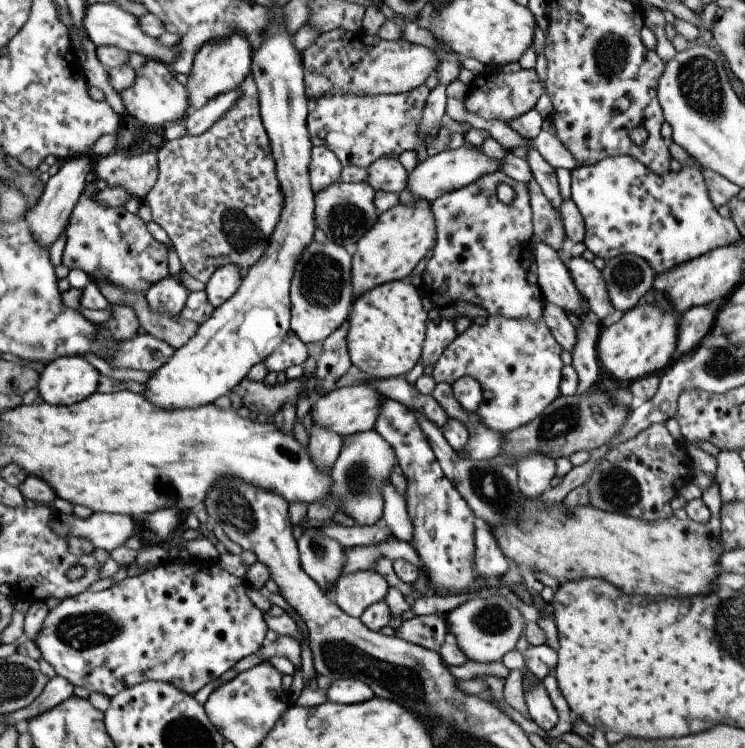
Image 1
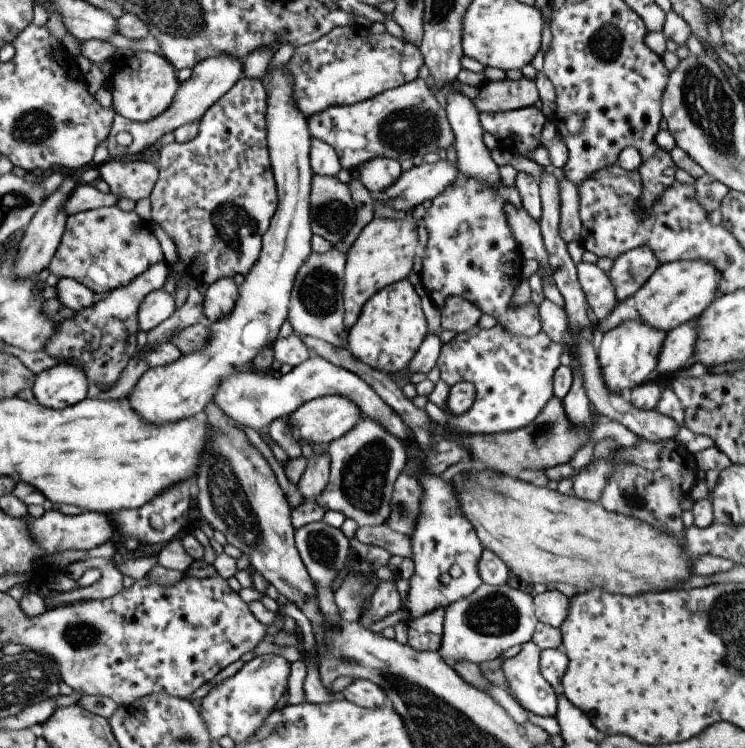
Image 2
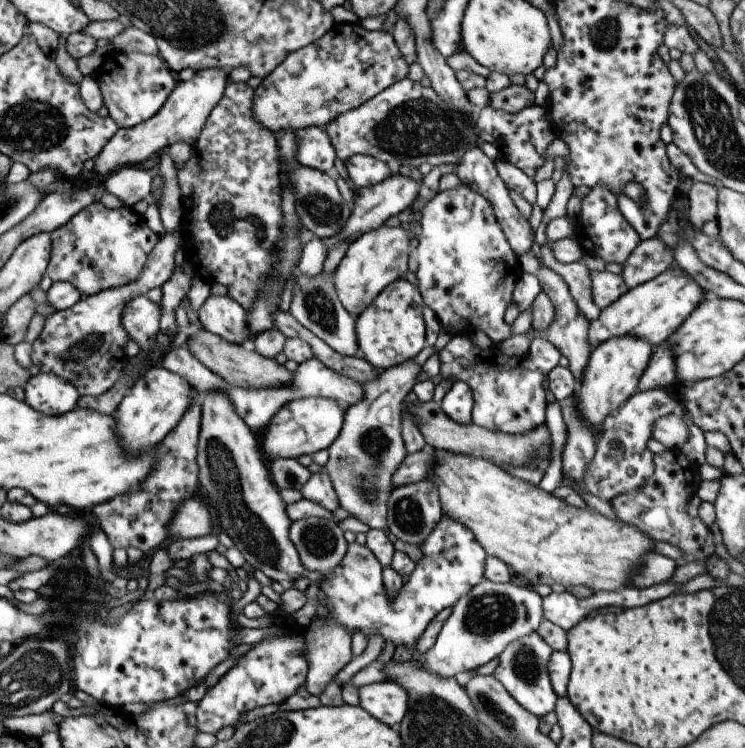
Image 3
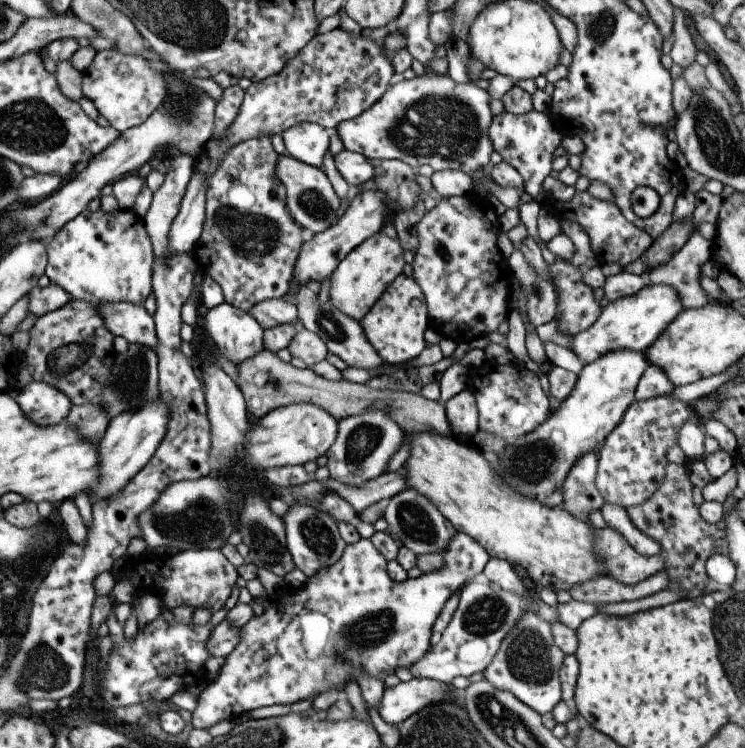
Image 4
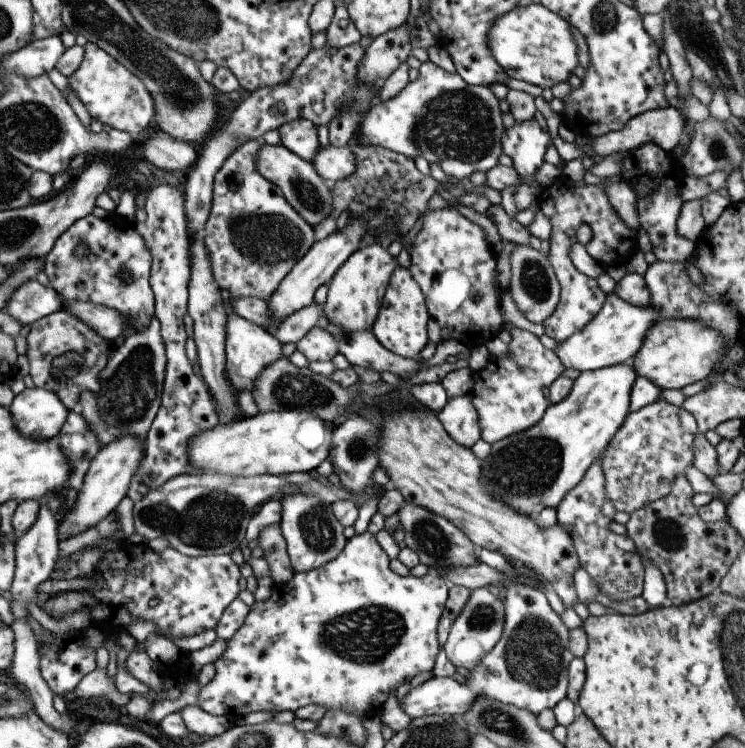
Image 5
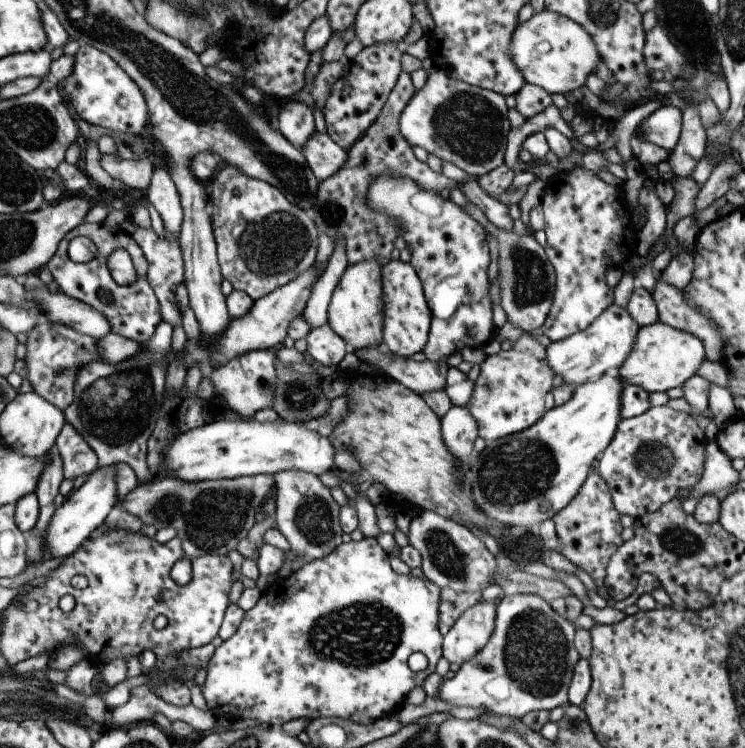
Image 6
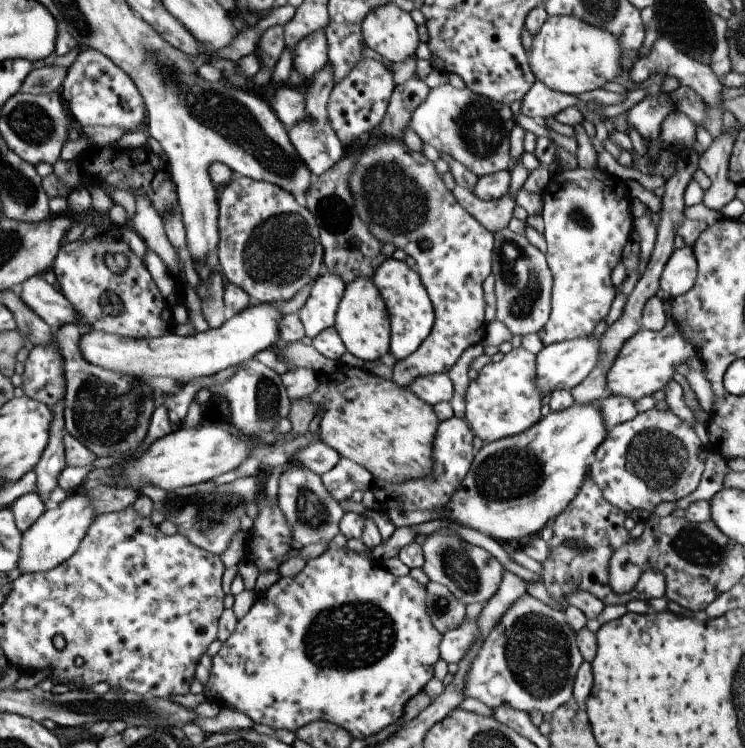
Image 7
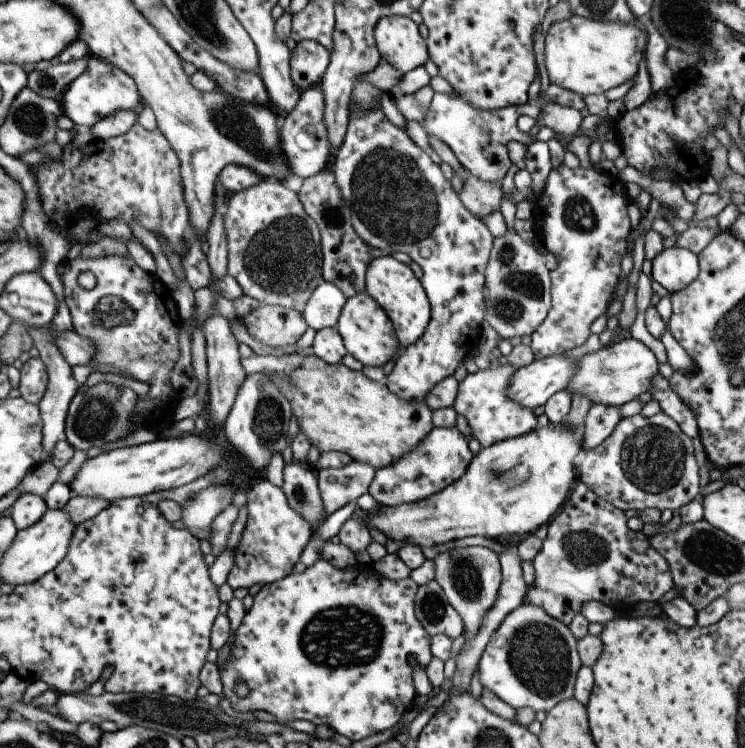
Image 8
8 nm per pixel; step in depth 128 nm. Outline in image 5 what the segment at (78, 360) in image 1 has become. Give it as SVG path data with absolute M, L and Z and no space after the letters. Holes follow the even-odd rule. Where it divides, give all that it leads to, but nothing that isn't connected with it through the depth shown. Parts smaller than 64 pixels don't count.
M37 387L15 396L9 410L14 428L25 438L56 439L69 417L69 411L54 392Z

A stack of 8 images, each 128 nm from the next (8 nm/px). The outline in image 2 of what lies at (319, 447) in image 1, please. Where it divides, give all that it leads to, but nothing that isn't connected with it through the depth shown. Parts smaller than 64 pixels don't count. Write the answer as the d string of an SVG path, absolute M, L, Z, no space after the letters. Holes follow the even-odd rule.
M327 452L322 455L314 453L308 460L304 473L294 487L300 491L304 499L314 500L324 492L331 471L329 462L330 455Z

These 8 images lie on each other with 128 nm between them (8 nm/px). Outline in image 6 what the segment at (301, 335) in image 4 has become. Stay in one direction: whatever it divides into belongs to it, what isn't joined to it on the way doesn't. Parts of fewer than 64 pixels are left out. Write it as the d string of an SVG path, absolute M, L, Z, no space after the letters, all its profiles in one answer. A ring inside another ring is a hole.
M328 324L312 328L305 337L308 343L306 355L324 366L338 366L349 347Z

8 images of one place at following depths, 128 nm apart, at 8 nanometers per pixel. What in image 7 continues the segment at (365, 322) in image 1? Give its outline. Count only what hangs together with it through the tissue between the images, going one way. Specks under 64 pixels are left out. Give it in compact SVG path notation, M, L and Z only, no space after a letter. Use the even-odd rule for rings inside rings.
M393 257L386 258L370 279L380 291L389 314L391 322L389 352L396 361L404 360L420 347L430 334L435 321L433 304L419 274L406 265L406 261Z

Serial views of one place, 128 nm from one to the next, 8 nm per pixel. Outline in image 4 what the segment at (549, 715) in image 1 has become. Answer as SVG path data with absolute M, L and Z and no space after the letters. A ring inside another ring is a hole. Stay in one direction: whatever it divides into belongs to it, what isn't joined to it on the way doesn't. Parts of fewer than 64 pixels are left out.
M528 609L521 621L502 639L492 662L482 671L484 678L498 690L510 691L518 700L541 715L552 712L561 698L559 670L565 652L555 643L551 623Z

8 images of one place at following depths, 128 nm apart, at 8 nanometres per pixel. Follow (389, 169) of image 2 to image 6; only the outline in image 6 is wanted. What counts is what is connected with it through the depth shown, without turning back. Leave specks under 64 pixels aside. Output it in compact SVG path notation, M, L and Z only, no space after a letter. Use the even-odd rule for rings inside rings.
M317 131L314 138L302 146L301 152L319 182L338 174L348 160L348 152L335 144L330 136Z

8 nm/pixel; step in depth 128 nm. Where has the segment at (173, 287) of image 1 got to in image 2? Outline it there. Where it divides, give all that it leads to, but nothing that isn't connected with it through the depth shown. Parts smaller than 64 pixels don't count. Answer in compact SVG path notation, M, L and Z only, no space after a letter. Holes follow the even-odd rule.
M163 288L148 293L140 308L138 308L138 328L148 332L176 310L175 294L166 292Z

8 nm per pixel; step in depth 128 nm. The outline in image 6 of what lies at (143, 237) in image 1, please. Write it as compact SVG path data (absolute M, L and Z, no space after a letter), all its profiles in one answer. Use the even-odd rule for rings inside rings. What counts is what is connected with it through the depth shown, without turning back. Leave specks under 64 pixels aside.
M104 223L80 224L71 232L68 232L53 258L50 258L46 269L48 269L54 280L58 283L58 287L62 289L63 294L80 300L85 304L94 306L95 310L102 312L106 316L106 320L110 322L112 333L142 343L154 336L156 326L162 321L160 314L159 302L156 299L154 290L149 286L146 280L146 272L148 262L146 256L142 252L142 248L133 240L133 236L122 231L120 226L108 226ZM78 236L88 237L96 245L98 249L97 256L87 264L77 264L70 260L66 255L68 245L73 238ZM114 250L126 250L128 252L136 272L138 272L138 280L132 286L119 286L112 279L110 270L106 266L106 258L114 252Z

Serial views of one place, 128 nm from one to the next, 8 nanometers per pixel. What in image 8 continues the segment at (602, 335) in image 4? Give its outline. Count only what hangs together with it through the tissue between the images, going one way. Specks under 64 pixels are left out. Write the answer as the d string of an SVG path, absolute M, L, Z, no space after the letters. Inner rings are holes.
M552 355L534 360L512 373L509 397L530 410L544 406L553 394L566 390L574 373L577 373L577 359Z

